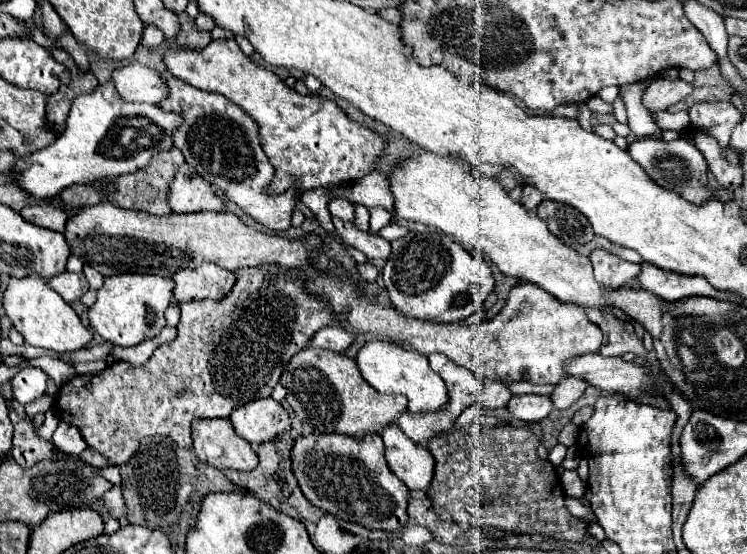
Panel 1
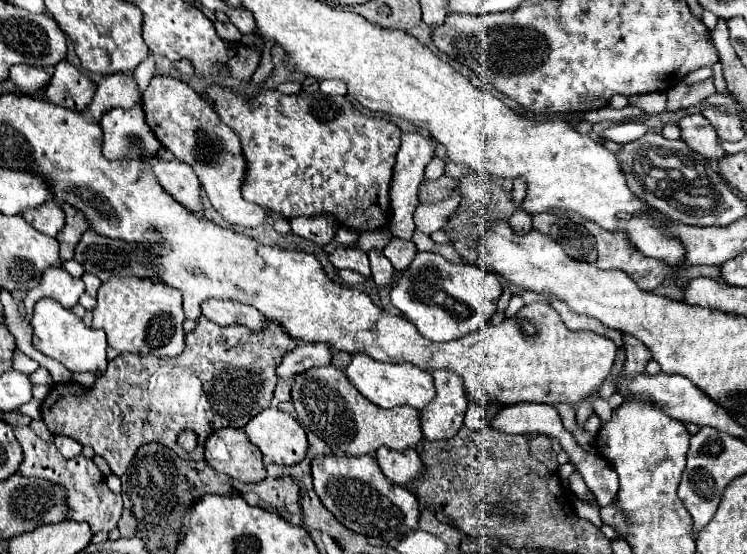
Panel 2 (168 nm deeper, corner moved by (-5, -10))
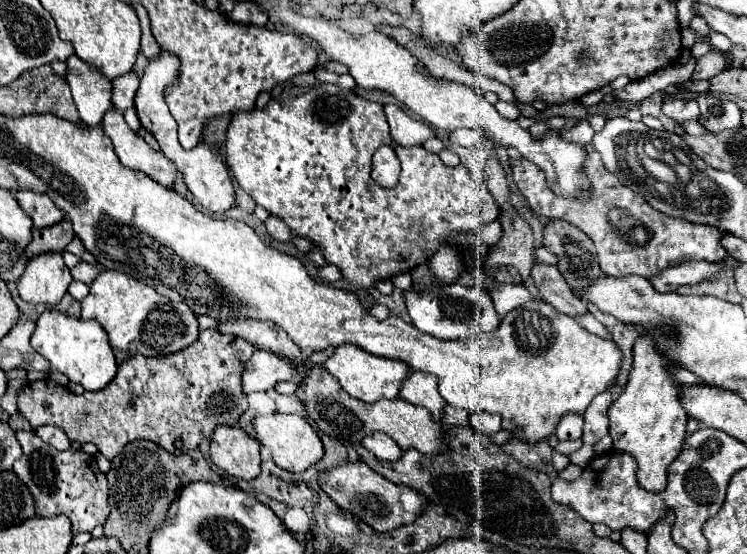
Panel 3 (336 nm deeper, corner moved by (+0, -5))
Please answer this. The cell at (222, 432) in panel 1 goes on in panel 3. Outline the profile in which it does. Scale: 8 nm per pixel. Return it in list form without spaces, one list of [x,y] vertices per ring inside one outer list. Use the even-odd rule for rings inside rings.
[[[218,426],[210,438],[212,462],[242,480],[254,480],[260,474],[260,444],[242,428]]]

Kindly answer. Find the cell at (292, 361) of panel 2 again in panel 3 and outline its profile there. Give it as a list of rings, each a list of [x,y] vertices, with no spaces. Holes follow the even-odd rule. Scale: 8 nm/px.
[[[256,350],[242,372],[242,392],[252,394],[260,390],[274,388],[280,380],[294,380],[294,370],[282,362],[282,358],[274,358],[274,354],[266,354],[266,350]]]

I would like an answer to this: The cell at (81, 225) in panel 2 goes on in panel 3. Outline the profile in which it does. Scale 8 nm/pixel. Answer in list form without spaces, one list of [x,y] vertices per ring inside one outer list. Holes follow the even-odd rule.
[[[68,218],[56,226],[34,230],[32,240],[26,246],[26,258],[34,258],[44,252],[62,252],[72,238],[74,238],[74,230]]]

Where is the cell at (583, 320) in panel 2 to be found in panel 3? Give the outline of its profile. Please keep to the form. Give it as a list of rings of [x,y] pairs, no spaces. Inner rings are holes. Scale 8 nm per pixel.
[[[534,262],[530,276],[532,276],[536,288],[540,290],[540,298],[544,302],[552,304],[556,310],[562,310],[564,314],[568,314],[572,318],[578,318],[580,314],[588,314],[586,302],[582,302],[580,298],[576,298],[572,294],[572,290],[568,288],[566,280],[562,278],[562,274],[558,272],[556,266]]]

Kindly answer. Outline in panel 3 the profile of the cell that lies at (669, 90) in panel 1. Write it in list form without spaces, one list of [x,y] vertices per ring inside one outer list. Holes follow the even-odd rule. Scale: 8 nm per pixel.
[[[710,51],[698,58],[696,70],[692,74],[692,80],[710,80],[712,76],[726,70],[725,58],[720,52]]]

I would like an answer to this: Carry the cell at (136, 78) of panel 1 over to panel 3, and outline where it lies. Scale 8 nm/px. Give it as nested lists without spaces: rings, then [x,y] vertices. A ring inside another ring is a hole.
[[[74,54],[66,60],[66,66],[66,82],[70,84],[72,98],[82,122],[88,126],[98,126],[102,114],[112,108],[112,82],[104,78],[102,72],[86,66],[86,62]]]

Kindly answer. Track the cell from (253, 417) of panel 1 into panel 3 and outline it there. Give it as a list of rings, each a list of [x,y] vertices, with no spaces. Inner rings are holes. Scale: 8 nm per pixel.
[[[268,414],[268,416],[256,416],[252,420],[256,438],[260,444],[270,448],[274,452],[274,462],[276,466],[288,470],[288,472],[304,472],[310,466],[314,466],[318,460],[324,456],[324,446],[322,440],[318,438],[316,430],[310,426],[310,422],[298,414]]]

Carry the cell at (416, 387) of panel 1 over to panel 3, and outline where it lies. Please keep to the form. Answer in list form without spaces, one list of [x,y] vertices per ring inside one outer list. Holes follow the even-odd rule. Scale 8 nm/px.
[[[342,344],[334,350],[334,354],[322,364],[338,382],[340,386],[354,398],[362,402],[378,402],[382,398],[398,398],[398,386],[402,386],[402,378],[406,378],[408,366],[402,360],[388,360],[374,356],[354,344]]]

